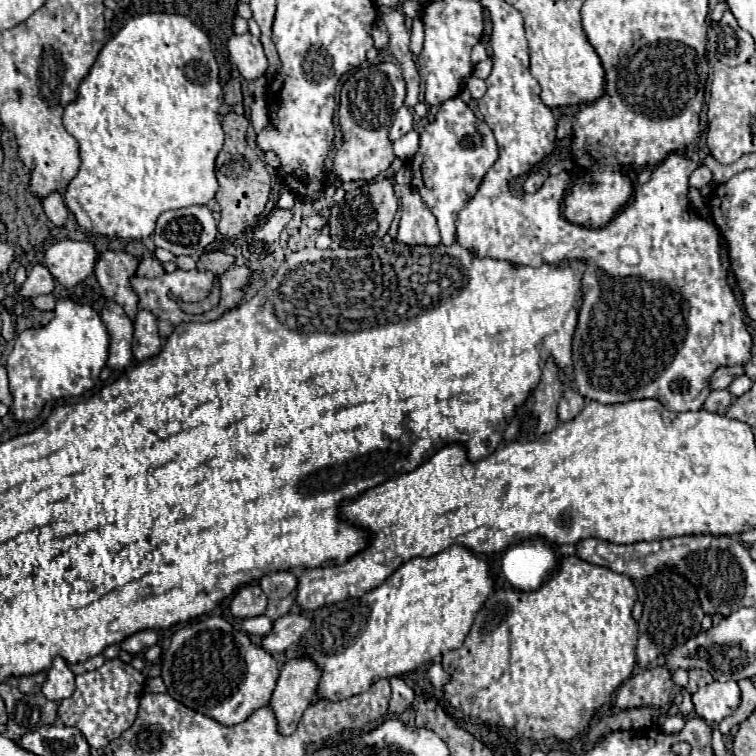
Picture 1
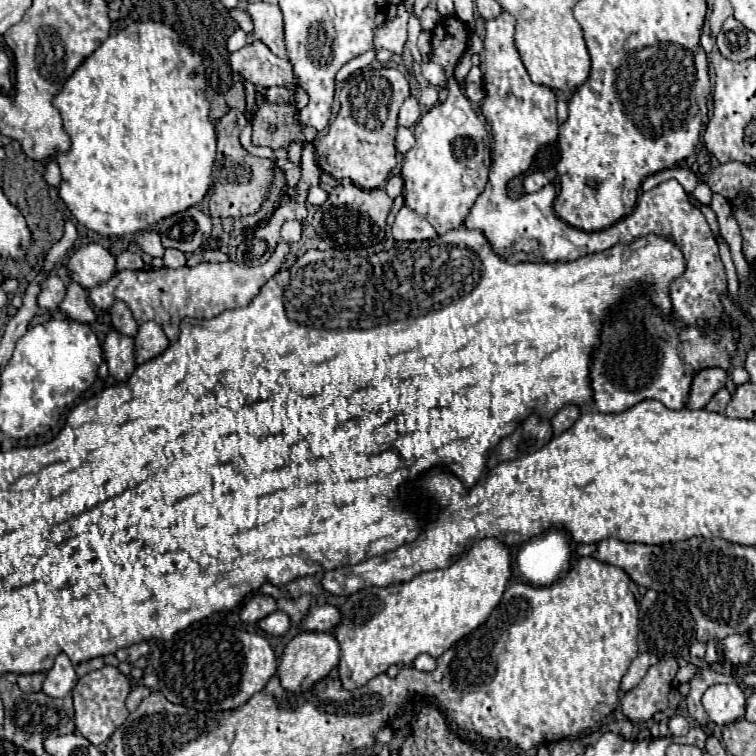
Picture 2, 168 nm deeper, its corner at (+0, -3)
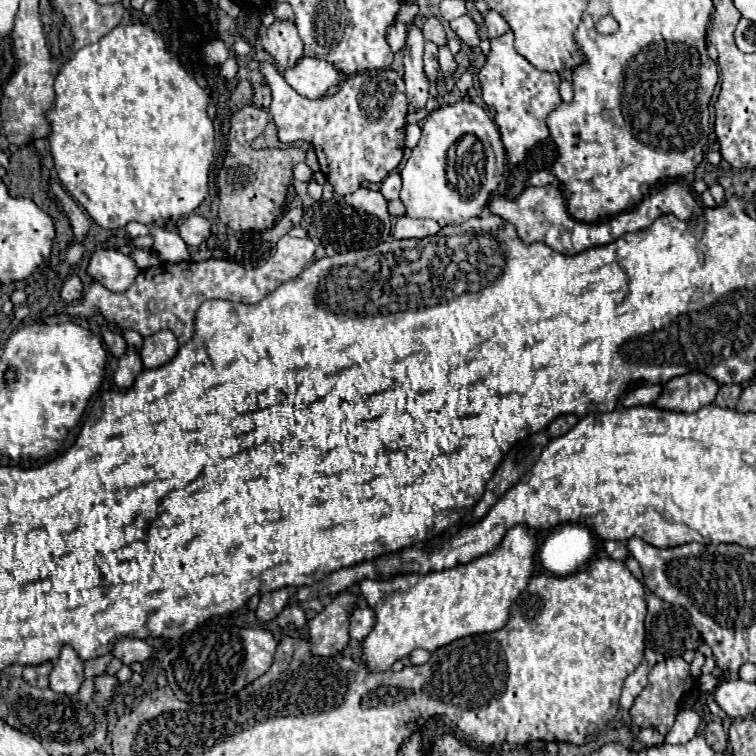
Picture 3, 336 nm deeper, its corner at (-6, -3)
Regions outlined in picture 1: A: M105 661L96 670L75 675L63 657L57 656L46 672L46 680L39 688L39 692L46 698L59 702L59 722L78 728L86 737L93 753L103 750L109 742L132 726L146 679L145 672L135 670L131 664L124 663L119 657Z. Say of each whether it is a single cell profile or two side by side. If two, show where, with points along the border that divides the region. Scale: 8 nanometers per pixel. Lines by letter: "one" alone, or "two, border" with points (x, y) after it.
A: two, border (75, 675), (73, 691), (59, 703)

